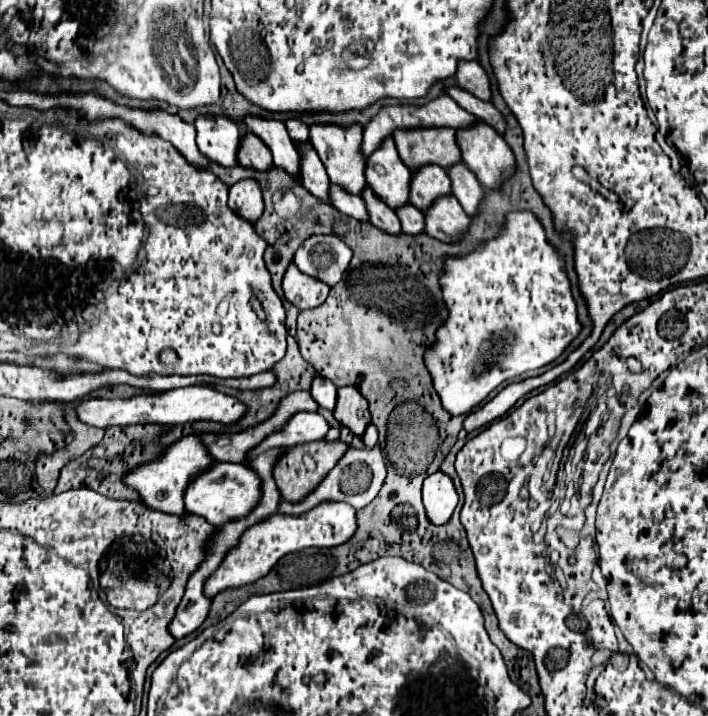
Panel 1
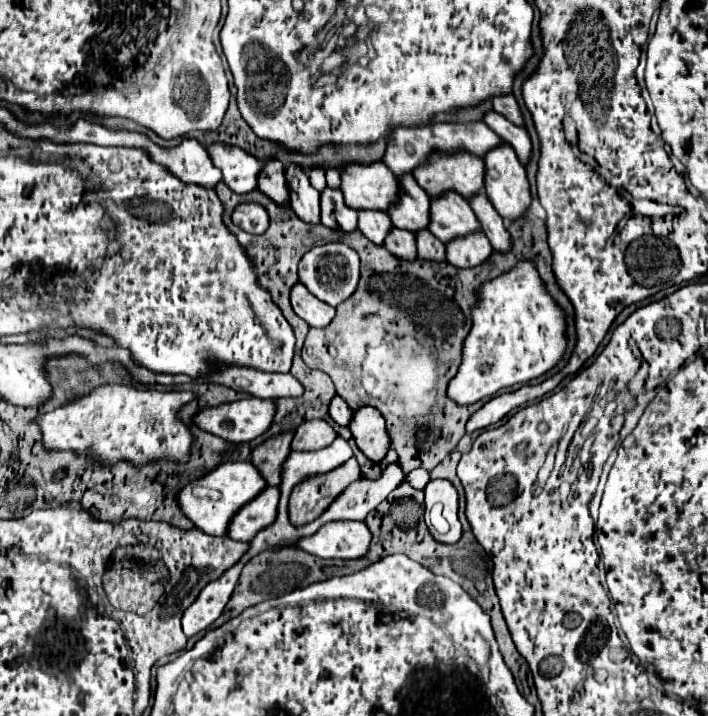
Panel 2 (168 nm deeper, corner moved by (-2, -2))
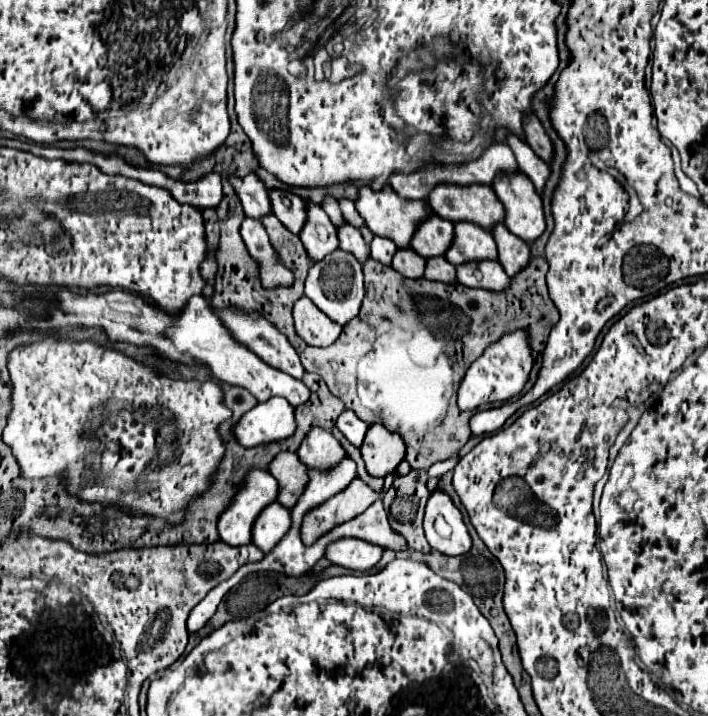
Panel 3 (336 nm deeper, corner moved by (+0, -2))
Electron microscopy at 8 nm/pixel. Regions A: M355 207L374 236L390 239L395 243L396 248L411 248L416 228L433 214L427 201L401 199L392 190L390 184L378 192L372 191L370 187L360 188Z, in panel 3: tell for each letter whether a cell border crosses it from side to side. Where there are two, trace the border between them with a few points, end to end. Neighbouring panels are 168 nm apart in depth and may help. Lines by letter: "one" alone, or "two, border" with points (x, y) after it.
A: one

